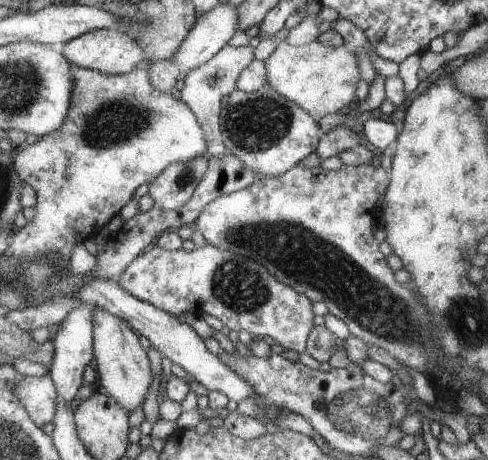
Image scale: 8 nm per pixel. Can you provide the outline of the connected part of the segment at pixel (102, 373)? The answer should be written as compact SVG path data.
M100 307L95 312L94 330L94 367L97 373L97 383L104 387L109 396L119 402L119 406L130 412L145 406L153 384L153 368L147 354L147 348L141 344L139 333L125 320L111 314L109 310Z

